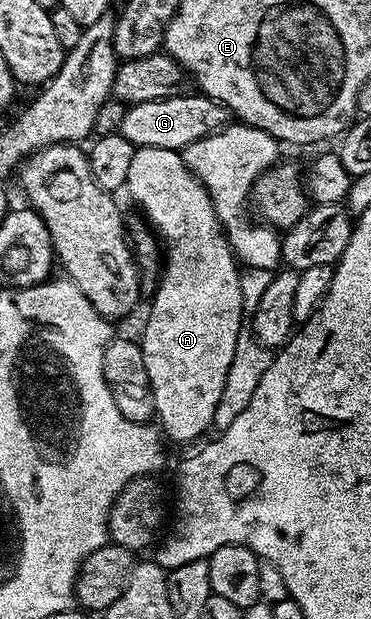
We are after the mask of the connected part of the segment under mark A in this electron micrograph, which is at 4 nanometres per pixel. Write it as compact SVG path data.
M145 146L137 148L134 160L130 163L127 190L129 196L140 205L141 212L145 214L143 217L150 223L151 229L162 239L166 251L162 273L155 287L156 295L152 298L152 307L144 322L144 335L139 335L138 338L152 385L155 417L160 418L159 425L167 437L169 434L176 442L192 442L204 429L212 426L214 408L218 408L218 396L222 396L226 372L230 371L235 344L242 333L240 325L243 322L245 325L246 322L240 287L242 270L228 246L227 236L220 226L207 188L184 163L181 151Z

